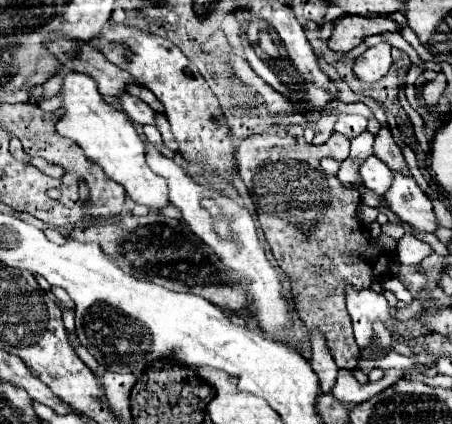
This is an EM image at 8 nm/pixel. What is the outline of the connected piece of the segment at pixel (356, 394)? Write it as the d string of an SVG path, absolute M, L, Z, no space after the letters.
M339 369L339 375L337 375L337 381L335 381L333 389L331 389L331 395L333 395L335 399L339 399L341 403L345 403L345 405L357 405L357 403L361 403L361 401L365 401L365 399L371 399L373 395L381 393L385 387L391 387L391 383L399 381L401 375L403 375L403 371L389 369L389 371L385 371L383 379L375 381L375 383L369 381L369 383L361 385L361 383L351 375L351 371Z

